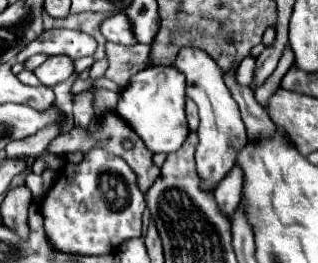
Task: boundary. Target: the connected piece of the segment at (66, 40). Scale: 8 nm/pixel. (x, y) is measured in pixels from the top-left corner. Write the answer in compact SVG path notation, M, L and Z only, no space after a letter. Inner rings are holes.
M51 29L51 31L45 31L35 41L31 41L31 45L21 49L17 55L17 63L23 63L35 53L67 55L71 59L79 59L85 55L93 55L95 47L97 47L95 39L87 33L71 31L71 29Z

